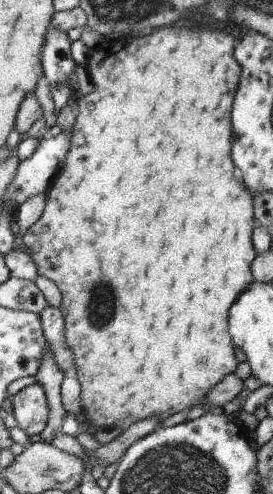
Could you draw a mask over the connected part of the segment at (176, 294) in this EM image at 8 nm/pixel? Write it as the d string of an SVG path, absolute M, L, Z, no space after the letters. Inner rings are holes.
M158 28L142 38L120 38L116 41L109 42L103 46L101 50L91 52L86 70L91 78L93 84L93 91L79 102L80 114L75 119L73 126L73 135L71 136L71 145L68 151L66 162L59 175L46 192L45 207L40 215L40 218L27 228L27 231L21 235L21 245L28 254L33 258L34 264L37 266L38 276L49 278L59 288L62 295L62 302L59 306L64 317L65 329L63 332L64 340L67 342L69 349L73 352L73 362L75 374L81 386L81 406L82 412L87 417L88 423L96 429L110 429L120 428L126 430L138 421L146 419L160 419L171 417L176 413L187 412L194 406L208 408L205 397L209 394L209 390L217 385L227 374L234 373L238 366L238 360L234 355L234 344L229 333L229 310L237 300L238 295L246 290L246 287L255 280L251 271L252 261L257 257L254 251L252 242L252 231L254 228L254 213L253 213L253 197L250 191L242 184L242 176L240 170L236 170L236 166L232 164L230 158L230 148L232 148L232 124L230 124L230 110L232 110L232 102L234 102L234 94L236 94L239 87L239 80L241 79L241 66L233 57L234 47L237 40L230 34L225 34L223 30L212 28Z

